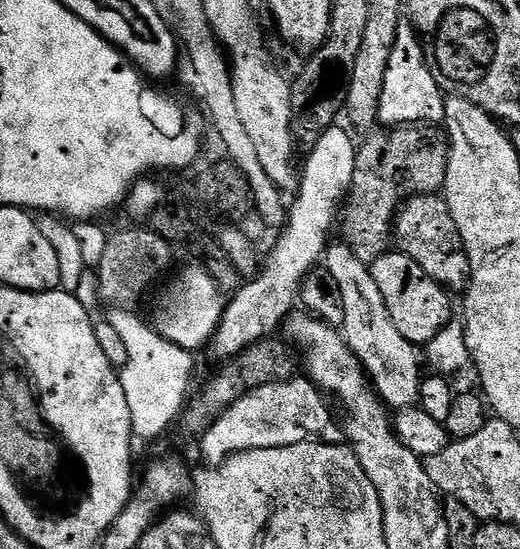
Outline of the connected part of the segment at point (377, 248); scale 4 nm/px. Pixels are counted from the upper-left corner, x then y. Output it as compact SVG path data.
M432 124L380 128L369 133L364 143L359 143L354 180L342 210L342 242L352 249L358 260L371 264L378 256L389 253L396 215L409 198L443 191L449 145L445 135L436 130L439 129Z

